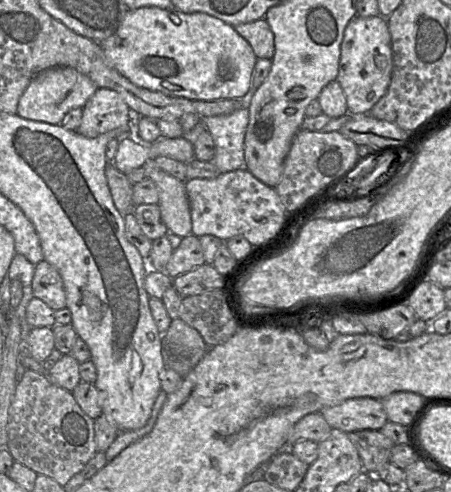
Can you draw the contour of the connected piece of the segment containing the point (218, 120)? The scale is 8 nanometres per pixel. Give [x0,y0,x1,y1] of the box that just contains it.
[201,106,249,173]

